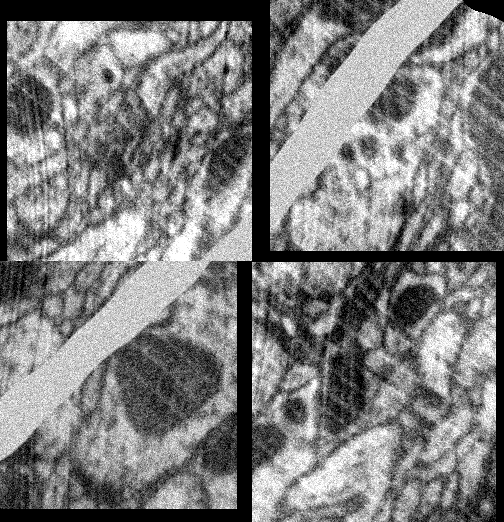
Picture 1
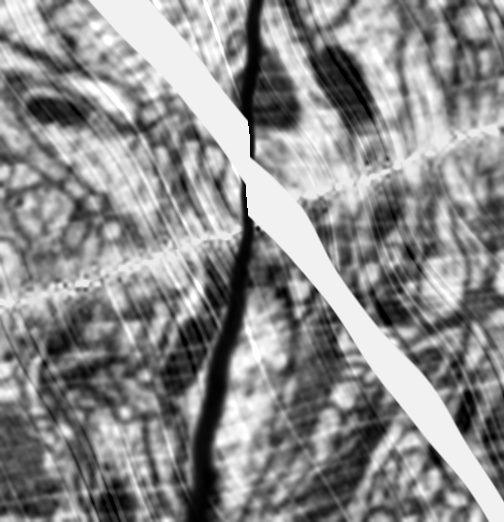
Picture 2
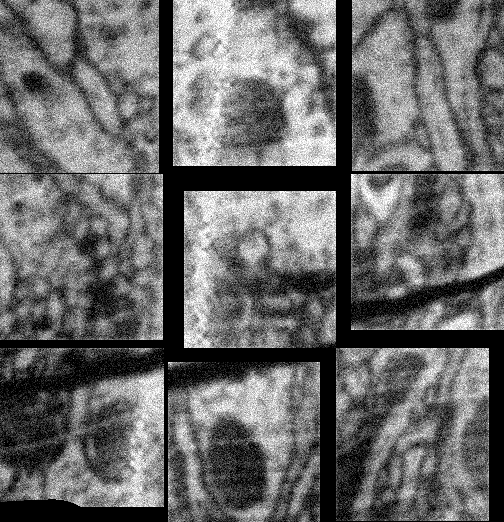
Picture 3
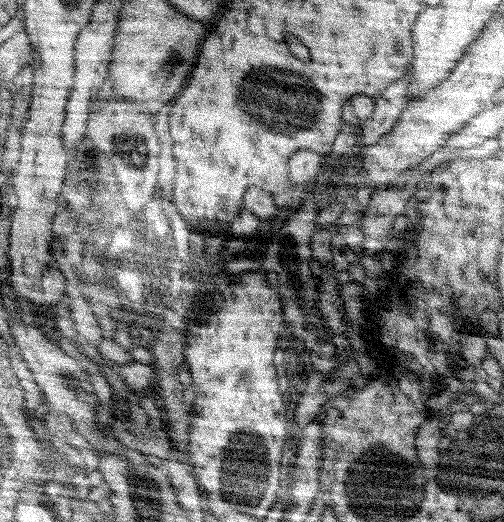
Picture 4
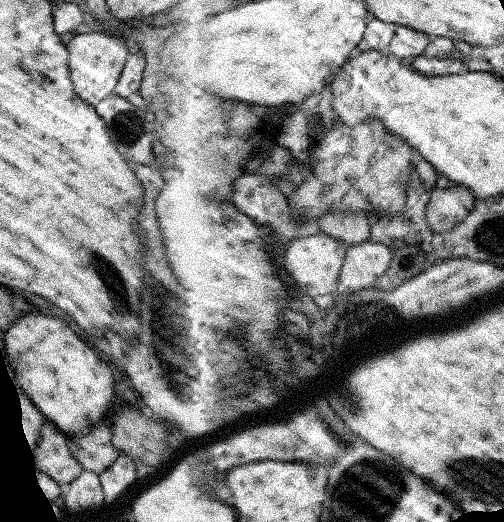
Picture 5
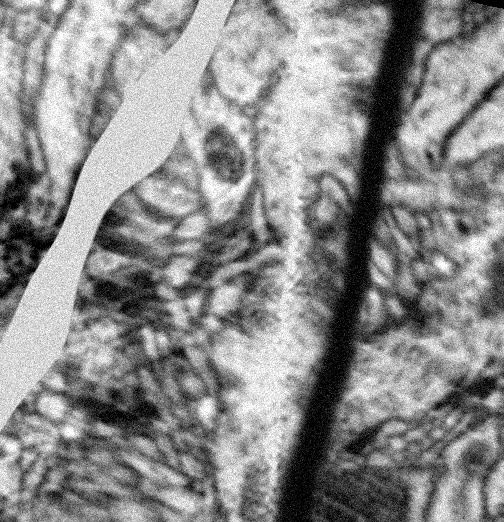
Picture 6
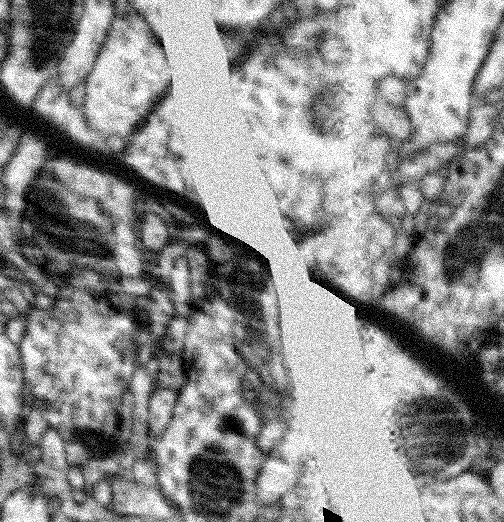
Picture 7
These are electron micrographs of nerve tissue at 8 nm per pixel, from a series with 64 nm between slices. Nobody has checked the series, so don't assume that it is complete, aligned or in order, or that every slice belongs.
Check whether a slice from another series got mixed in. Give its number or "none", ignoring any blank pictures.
5

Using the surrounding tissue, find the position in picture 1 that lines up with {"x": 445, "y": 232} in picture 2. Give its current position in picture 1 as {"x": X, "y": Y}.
{"x": 429, "y": 419}

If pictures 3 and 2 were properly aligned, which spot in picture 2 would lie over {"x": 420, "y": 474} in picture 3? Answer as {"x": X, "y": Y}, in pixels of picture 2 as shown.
{"x": 417, "y": 476}

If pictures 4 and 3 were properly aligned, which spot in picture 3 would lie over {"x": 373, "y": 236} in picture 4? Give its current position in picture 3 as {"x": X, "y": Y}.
{"x": 126, "y": 236}

